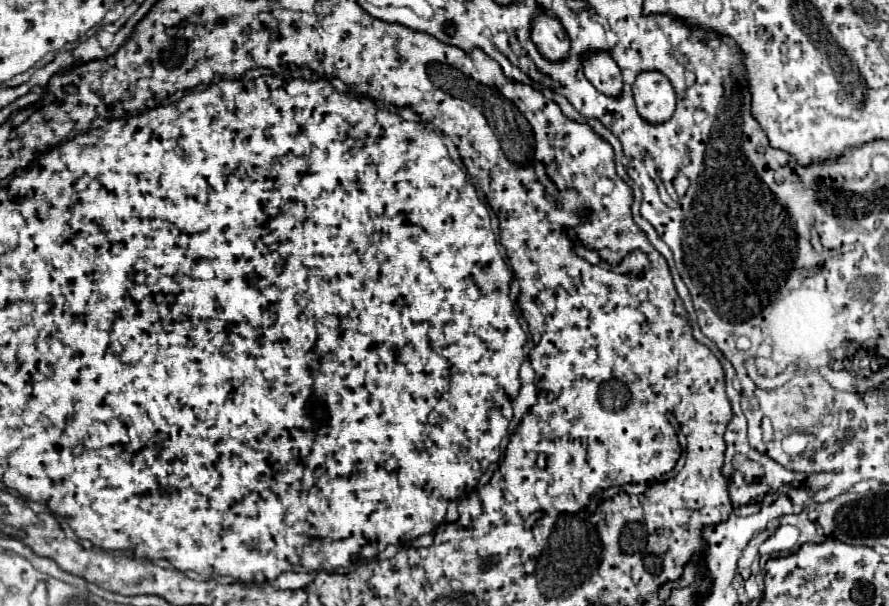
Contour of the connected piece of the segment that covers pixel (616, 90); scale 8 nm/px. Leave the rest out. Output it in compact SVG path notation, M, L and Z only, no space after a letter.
M606 50L586 52L582 56L584 74L592 82L596 90L608 96L618 96L622 90L622 72L618 64L614 64L614 58Z

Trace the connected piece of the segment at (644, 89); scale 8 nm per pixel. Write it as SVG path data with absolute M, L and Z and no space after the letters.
M640 72L632 86L638 114L648 122L664 122L674 114L676 92L660 72Z

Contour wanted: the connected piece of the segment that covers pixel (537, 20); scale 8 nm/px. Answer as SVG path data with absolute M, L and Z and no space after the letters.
M546 12L532 18L532 40L542 56L548 60L564 60L570 50L570 38L562 28L562 22Z

